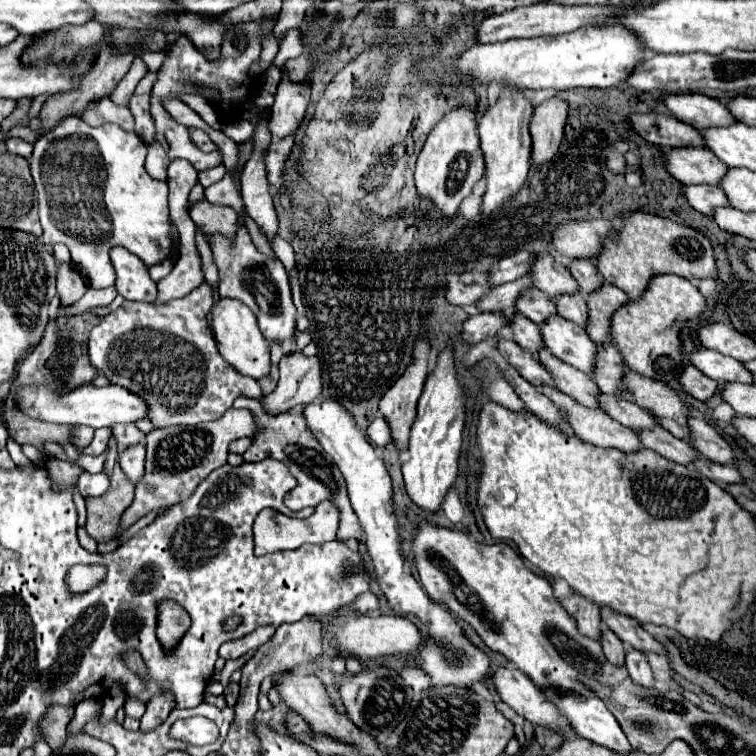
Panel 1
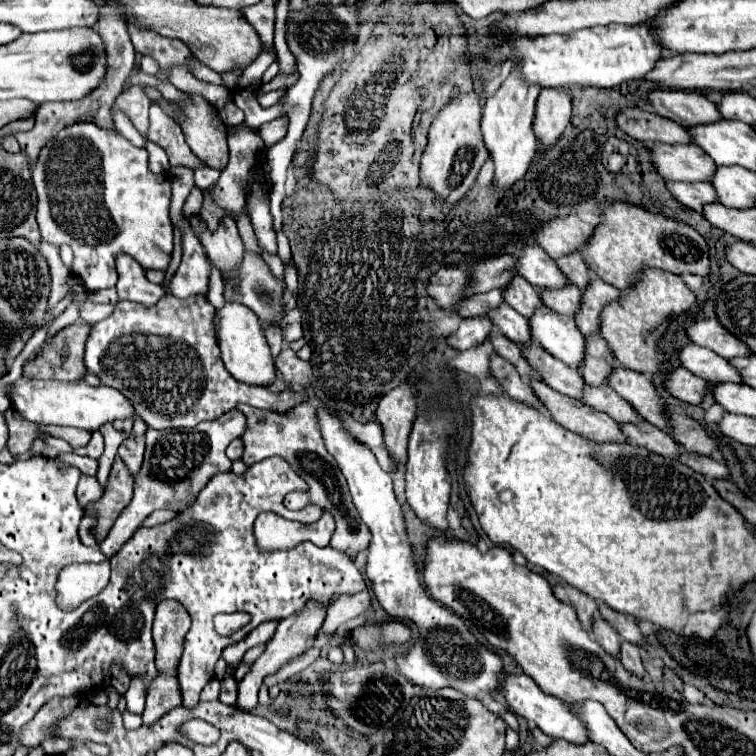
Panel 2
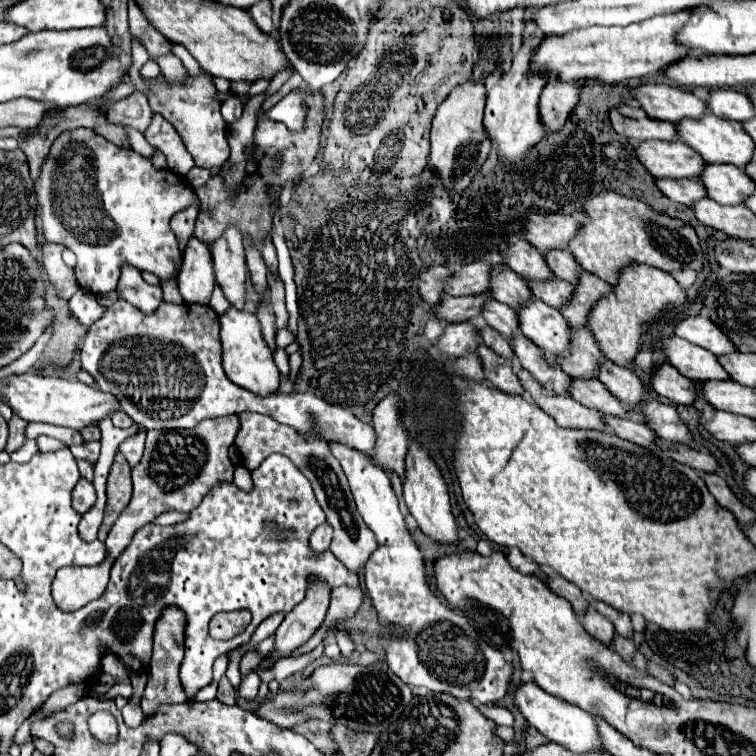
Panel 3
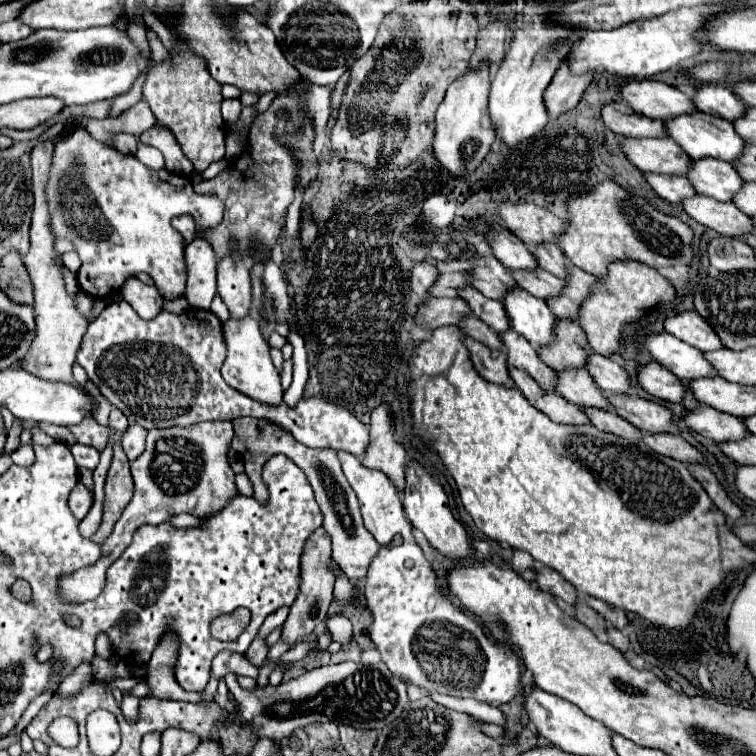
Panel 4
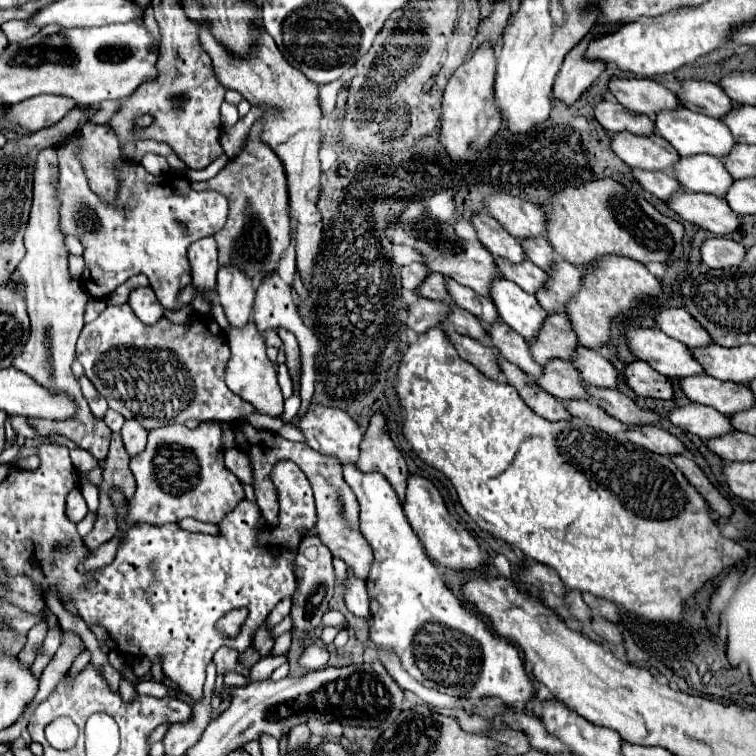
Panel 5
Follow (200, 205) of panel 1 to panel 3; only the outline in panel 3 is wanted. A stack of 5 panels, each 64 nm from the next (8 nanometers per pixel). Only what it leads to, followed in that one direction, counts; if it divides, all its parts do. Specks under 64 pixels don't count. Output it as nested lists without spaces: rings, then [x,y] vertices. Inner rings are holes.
[[[226,228],[224,234],[208,244],[216,282],[222,286],[224,296],[232,306],[244,306],[244,280],[246,280],[246,258],[242,248],[242,234],[236,228]]]

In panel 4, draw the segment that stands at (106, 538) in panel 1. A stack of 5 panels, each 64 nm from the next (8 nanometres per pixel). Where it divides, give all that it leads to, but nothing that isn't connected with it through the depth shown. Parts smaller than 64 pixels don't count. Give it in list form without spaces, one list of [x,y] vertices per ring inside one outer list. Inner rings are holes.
[[[120,444],[113,445],[112,466],[110,466],[104,490],[106,490],[104,516],[102,516],[102,524],[100,524],[98,532],[92,538],[98,544],[102,544],[108,538],[116,520],[122,514],[122,508],[130,502],[132,492],[134,492],[134,484],[132,484],[132,476],[130,476],[130,464],[128,464],[128,458],[126,458],[124,450],[120,448]]]

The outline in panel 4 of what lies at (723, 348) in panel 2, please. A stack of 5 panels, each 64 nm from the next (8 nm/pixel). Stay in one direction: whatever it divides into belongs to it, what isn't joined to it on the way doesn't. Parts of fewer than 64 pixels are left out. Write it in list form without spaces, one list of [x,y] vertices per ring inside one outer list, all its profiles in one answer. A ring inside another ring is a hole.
[[[684,312],[674,318],[668,318],[664,322],[664,328],[668,334],[672,334],[672,336],[684,340],[686,344],[700,348],[704,352],[724,348],[720,336],[712,330],[712,326],[708,326],[706,320],[702,320],[702,316],[696,316],[696,312]]]

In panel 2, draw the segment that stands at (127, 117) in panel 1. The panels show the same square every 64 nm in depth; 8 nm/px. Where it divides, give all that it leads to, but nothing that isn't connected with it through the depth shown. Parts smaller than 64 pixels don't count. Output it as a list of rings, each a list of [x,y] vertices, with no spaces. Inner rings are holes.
[[[116,112],[116,114],[112,114],[112,120],[114,120],[114,126],[116,126],[116,130],[120,132],[120,134],[124,134],[124,138],[132,138],[138,146],[142,146],[144,148],[144,144],[146,144],[146,140],[144,140],[144,136],[140,136],[138,132],[136,132],[136,128],[134,128],[134,124],[120,112]]]

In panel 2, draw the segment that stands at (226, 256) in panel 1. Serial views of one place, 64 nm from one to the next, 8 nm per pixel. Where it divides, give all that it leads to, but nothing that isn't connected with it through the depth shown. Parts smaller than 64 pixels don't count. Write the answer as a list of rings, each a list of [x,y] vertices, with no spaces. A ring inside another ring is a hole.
[[[244,250],[244,258],[240,262],[238,268],[238,282],[230,282],[224,280],[224,298],[228,302],[240,302],[244,306],[248,306],[262,322],[262,328],[270,328],[270,326],[278,326],[280,330],[284,328],[284,318],[288,314],[286,310],[286,300],[284,300],[284,282],[272,274],[272,270],[268,268],[268,264],[254,252]]]

